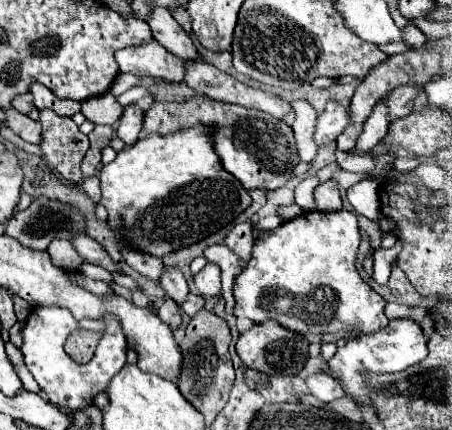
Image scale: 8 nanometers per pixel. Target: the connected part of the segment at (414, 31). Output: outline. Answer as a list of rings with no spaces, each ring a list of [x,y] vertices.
[[[413,24],[405,28],[405,44],[411,48],[411,50],[421,50],[425,46],[427,38],[423,36],[423,32],[419,28],[415,28]]]

